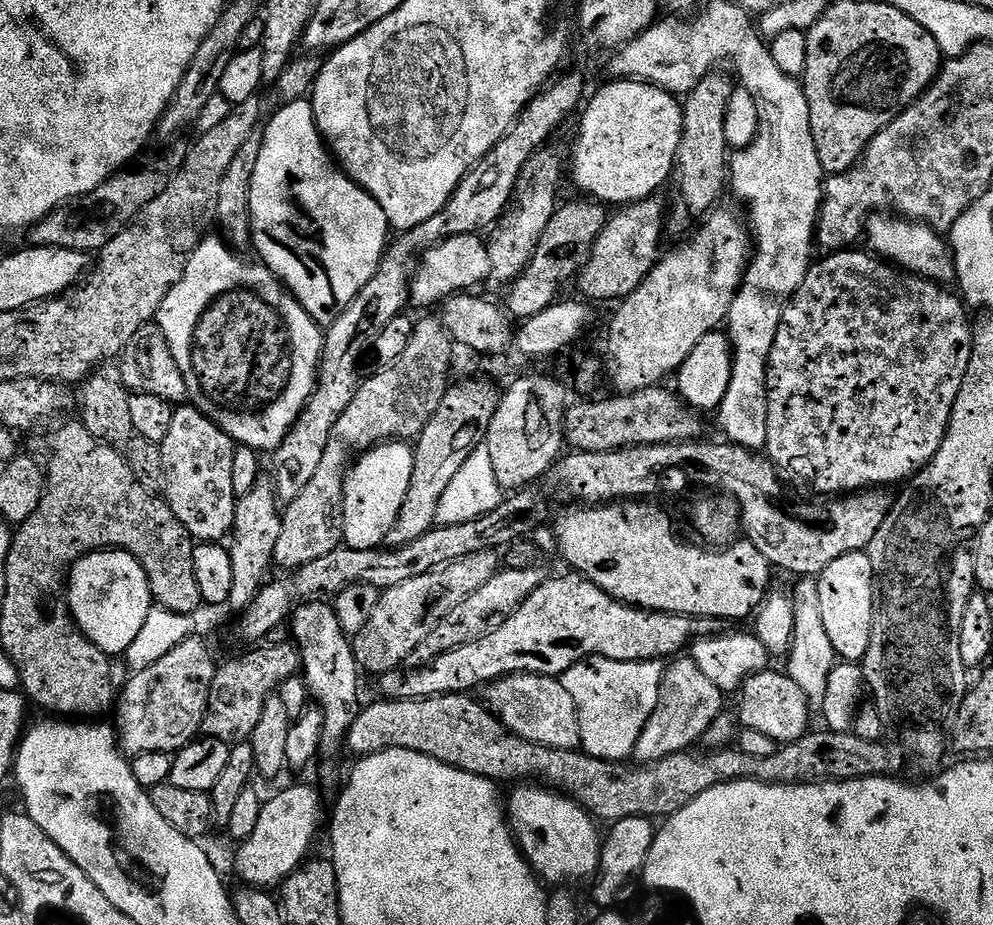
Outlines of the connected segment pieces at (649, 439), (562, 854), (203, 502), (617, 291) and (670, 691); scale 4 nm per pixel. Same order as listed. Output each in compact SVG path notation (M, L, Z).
M664 386L614 394L610 400L573 403L564 414L565 441L577 452L613 452L643 444L680 444L699 437L701 417Z
M547 786L513 788L516 789L512 797L506 800L506 815L516 844L533 873L552 886L567 885L567 880L587 881L595 877L600 865L602 832L596 829L598 824L592 813L571 796Z
M191 404L179 405L172 414L169 433L160 445L163 460L164 497L195 541L215 543L223 541L232 531L234 510L238 497L234 494L231 469L237 444L212 419L206 418Z
M649 198L639 200L637 204L630 204L619 209L617 216L613 215L608 223L604 225L602 234L598 234L598 242L594 242L590 258L584 264L578 277L580 284L579 295L585 301L592 300L613 300L619 302L629 296L638 286L652 273L658 257L661 255L660 239L666 236L666 212L664 216L664 204L660 198Z
M690 656L679 657L671 664L664 671L662 686L658 694L658 706L654 706L654 714L650 714L636 743L634 756L635 759L638 758L637 761L640 764L653 764L662 758L670 758L670 754L686 752L693 746L699 745L703 741L708 727L725 711L725 693L720 692L718 686L714 686L714 682L710 682L702 670L698 670L697 664Z

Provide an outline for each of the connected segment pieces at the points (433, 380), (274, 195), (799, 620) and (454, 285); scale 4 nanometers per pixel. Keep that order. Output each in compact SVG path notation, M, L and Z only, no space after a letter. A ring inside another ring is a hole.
M432 315L425 320L417 319L412 325L410 342L402 358L393 364L383 365L356 389L350 406L346 406L342 418L338 418L334 426L332 441L326 446L326 454L322 454L322 462L314 478L306 490L302 490L302 494L283 509L282 534L278 538L278 546L274 546L277 569L301 568L344 544L344 483L350 461L378 444L408 442L420 435L448 393L452 348L452 335L444 329L439 318Z
M307 99L295 100L289 104L277 107L275 111L271 113L271 116L273 115L272 121L270 121L270 116L267 123L263 125L262 135L264 141L262 142L262 150L258 154L258 166L254 166L254 178L250 182L251 247L260 251L259 259L283 282L293 298L306 310L306 314L310 314L310 318L314 318L316 324L327 326L341 316L346 310L346 306L350 306L350 302L354 302L354 298L360 293L362 286L366 286L366 282L370 282L370 278L374 278L374 274L378 270L378 266L383 260L385 251L390 243L390 235L388 236L390 225L386 214L382 210L382 206L378 206L378 202L373 196L365 188L355 184L344 173L343 168L336 163L331 151L325 145L324 137L316 129L316 119L312 113L311 103Z
M800 578L795 581L796 589L790 592L792 613L794 614L794 630L792 631L792 647L787 653L788 668L786 674L802 690L808 699L808 705L819 710L822 702L826 702L826 682L836 669L838 657L830 638L826 634L826 625L822 623L822 601L818 598L818 586L812 578Z
M462 234L449 240L442 241L429 248L420 257L416 265L416 273L412 276L412 287L410 289L410 300L413 305L417 304L420 308L428 308L431 304L435 306L443 305L444 301L450 296L467 293L469 290L476 290L479 284L483 285L490 274L490 254L488 245L479 235Z

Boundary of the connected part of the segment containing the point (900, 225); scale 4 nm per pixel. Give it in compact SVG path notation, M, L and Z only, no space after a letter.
M873 214L868 217L866 225L867 240L867 247L877 257L899 266L903 271L937 282L955 281L956 262L952 258L949 241L941 233L927 228L924 224L917 224L915 220L907 218L897 218L892 214Z

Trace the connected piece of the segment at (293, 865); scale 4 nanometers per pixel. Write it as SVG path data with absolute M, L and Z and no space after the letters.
M296 784L264 800L264 809L258 817L254 834L239 841L237 847L240 849L236 852L236 872L244 879L241 881L245 885L265 890L275 889L283 885L291 872L305 863L309 855L307 852L312 848L312 839L320 828L321 793L317 792L308 784Z

